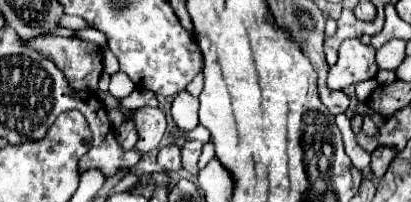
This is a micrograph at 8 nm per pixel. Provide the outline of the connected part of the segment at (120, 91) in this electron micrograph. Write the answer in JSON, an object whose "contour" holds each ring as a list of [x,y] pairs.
{"contour":[[[116,72],[112,76],[112,80],[110,80],[110,88],[108,90],[112,92],[112,96],[116,96],[120,100],[120,98],[128,96],[134,90],[134,82],[128,76],[124,76],[124,72]]]}

